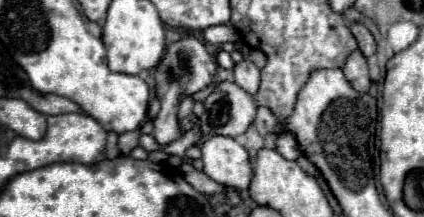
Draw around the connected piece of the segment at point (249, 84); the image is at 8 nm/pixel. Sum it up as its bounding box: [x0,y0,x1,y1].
[234,50,260,96]

